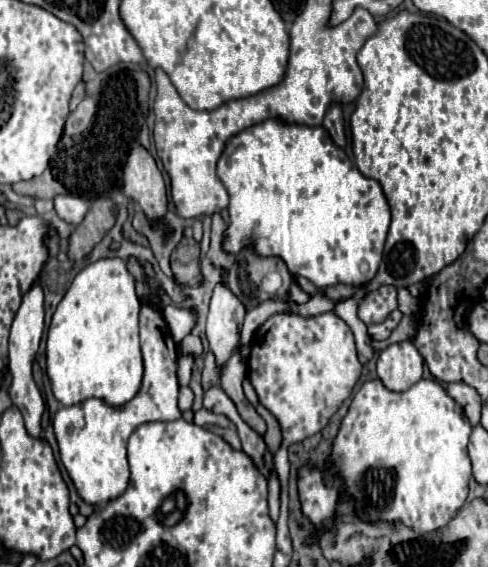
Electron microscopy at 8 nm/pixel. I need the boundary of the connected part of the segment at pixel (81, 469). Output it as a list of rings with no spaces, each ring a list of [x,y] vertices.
[[[142,302],[140,310],[140,344],[144,358],[144,378],[138,394],[124,406],[108,406],[100,398],[88,398],[80,404],[60,408],[52,420],[60,448],[60,460],[68,470],[78,494],[88,504],[114,500],[128,486],[130,470],[126,460],[126,442],[144,422],[178,420],[178,378],[176,348],[170,348],[168,324],[158,308]]]

